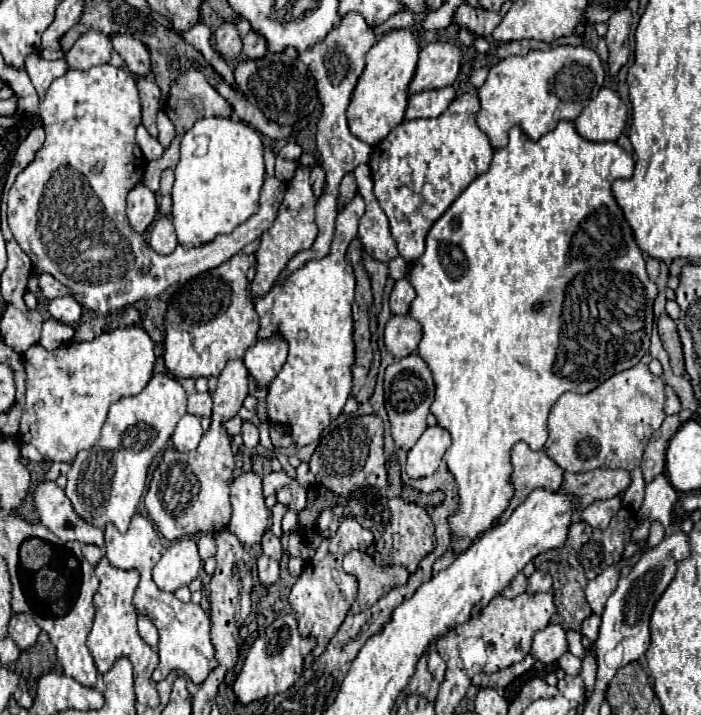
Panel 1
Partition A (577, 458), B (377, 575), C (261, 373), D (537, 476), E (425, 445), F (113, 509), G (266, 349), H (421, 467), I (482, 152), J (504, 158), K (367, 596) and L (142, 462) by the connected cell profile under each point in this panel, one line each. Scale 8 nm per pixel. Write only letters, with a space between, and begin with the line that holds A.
A
B K
C G
D
E H
F L
I
J

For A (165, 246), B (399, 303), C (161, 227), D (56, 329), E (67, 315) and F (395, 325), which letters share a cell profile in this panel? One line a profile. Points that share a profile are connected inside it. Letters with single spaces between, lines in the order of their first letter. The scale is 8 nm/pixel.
A C
B
D
E
F

